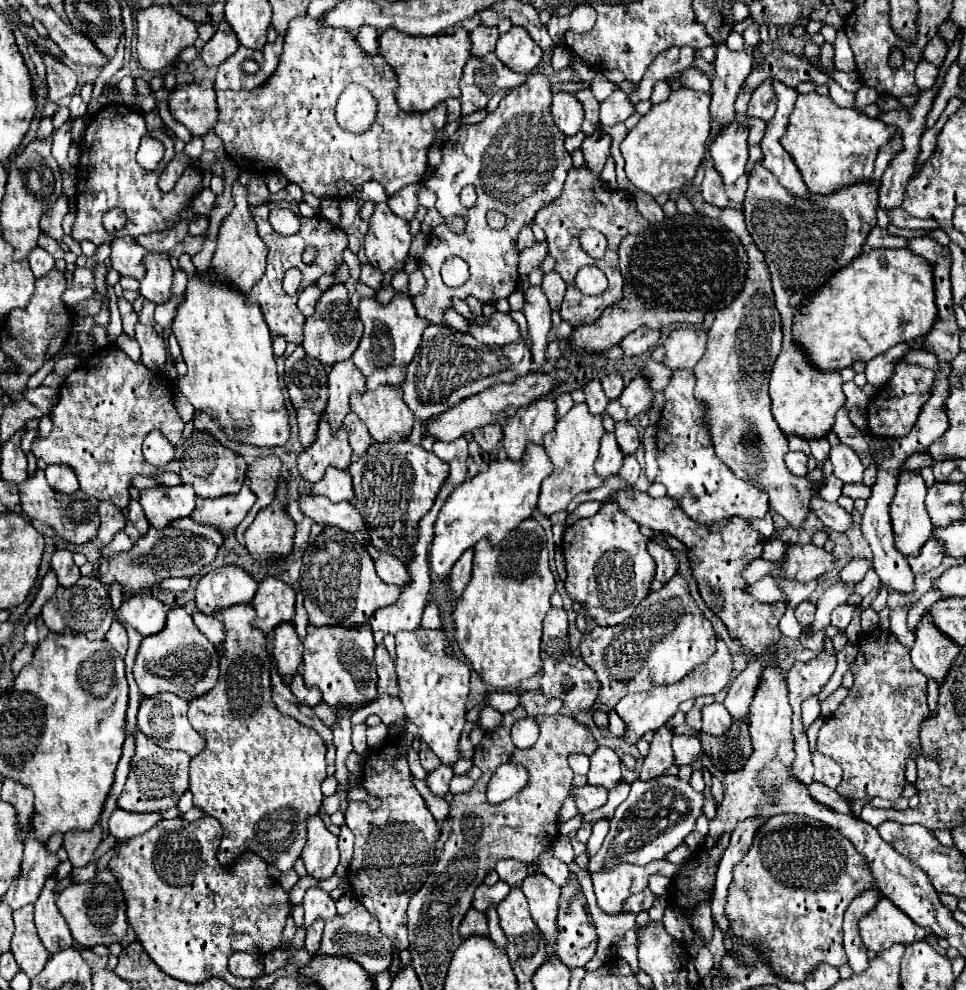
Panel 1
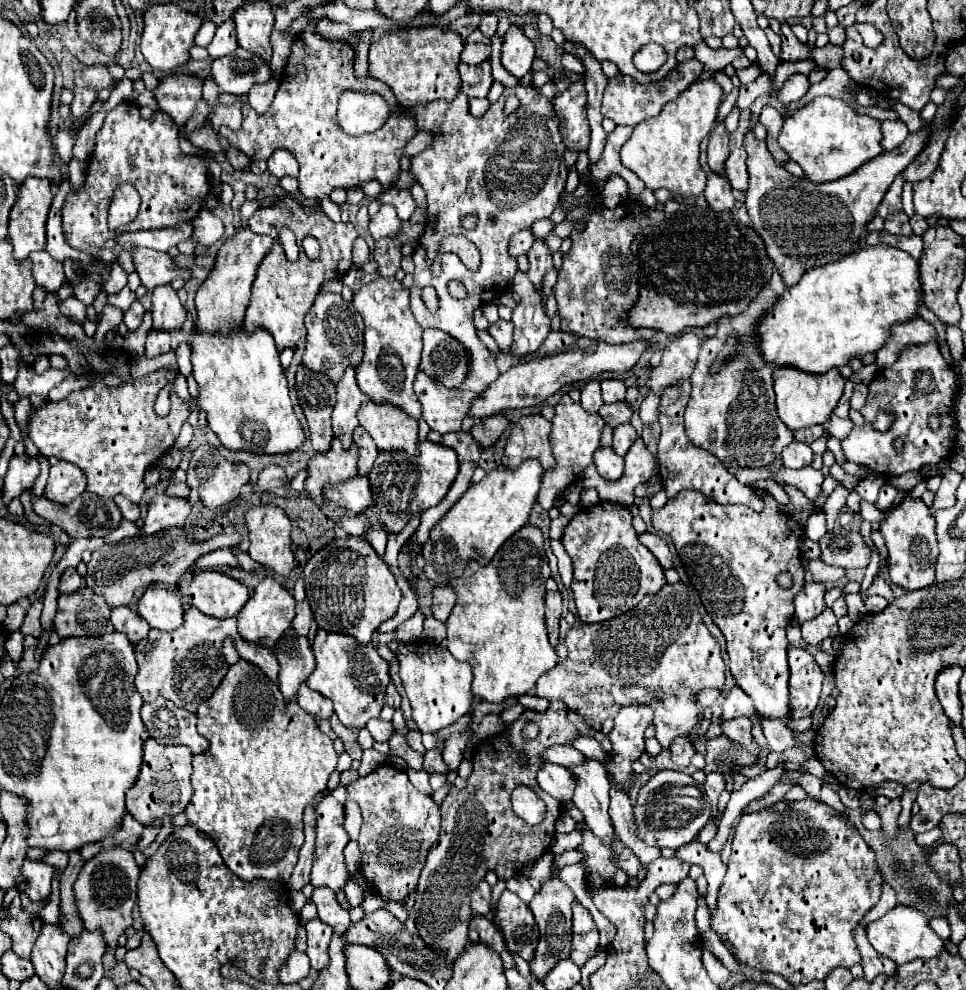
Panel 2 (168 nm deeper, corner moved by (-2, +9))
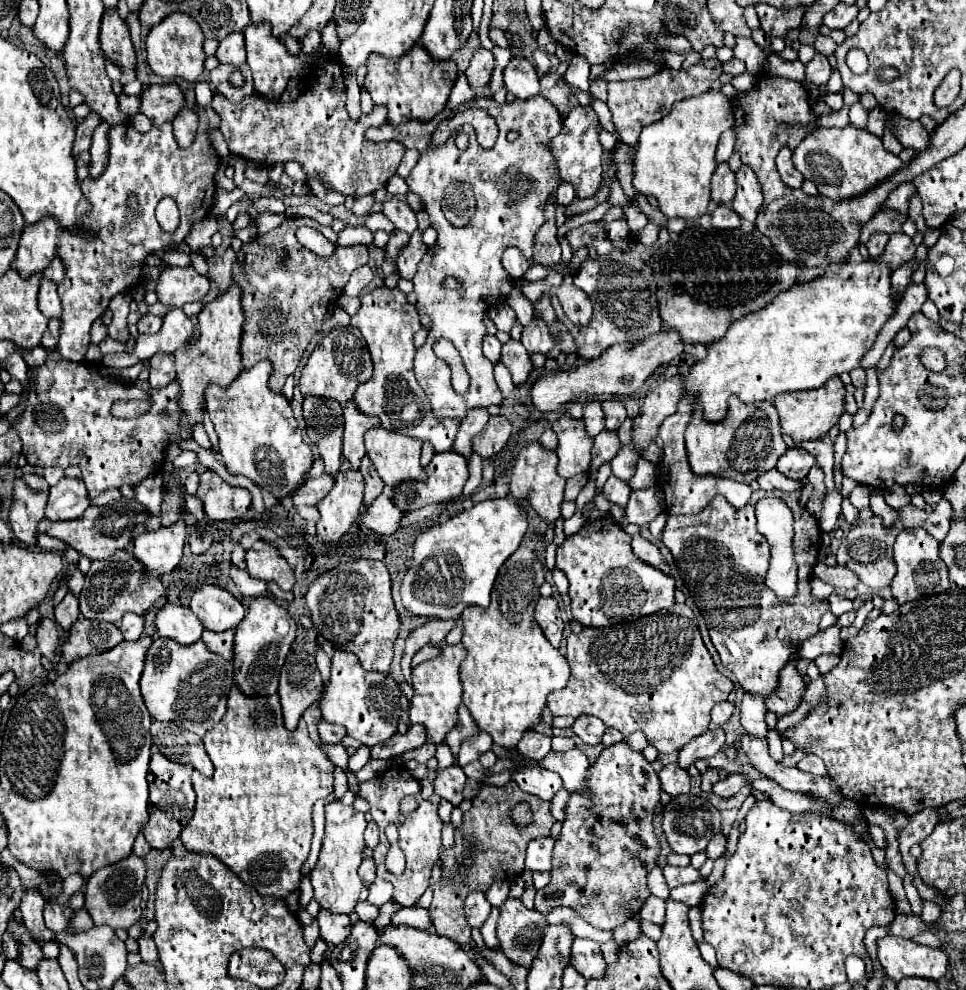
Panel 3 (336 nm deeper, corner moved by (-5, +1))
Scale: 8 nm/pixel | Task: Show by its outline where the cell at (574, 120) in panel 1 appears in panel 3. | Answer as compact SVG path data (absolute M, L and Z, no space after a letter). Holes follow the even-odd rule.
M576 106L570 110L570 114L564 118L562 132L548 142L548 148L556 160L554 168L560 178L560 182L570 182L576 190L576 198L590 198L596 194L600 182L602 182L602 146L598 142L600 134L598 116L592 108Z

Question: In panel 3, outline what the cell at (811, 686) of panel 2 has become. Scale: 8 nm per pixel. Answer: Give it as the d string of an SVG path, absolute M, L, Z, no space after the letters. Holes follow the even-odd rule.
M790 660L778 674L778 688L770 696L764 696L764 704L770 712L784 716L796 710L800 694L804 692L806 682L804 678L796 672L796 662Z

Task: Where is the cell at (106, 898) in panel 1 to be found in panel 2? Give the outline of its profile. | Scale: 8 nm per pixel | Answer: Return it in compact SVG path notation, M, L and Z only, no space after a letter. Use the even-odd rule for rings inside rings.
M111 848L109 854L97 854L91 860L85 862L83 870L79 872L79 878L73 884L75 894L75 906L83 920L85 930L95 932L99 930L109 942L109 950L103 958L105 968L115 964L113 950L117 948L117 938L131 926L131 912L137 900L137 878L139 878L139 864L135 862L133 854L123 848Z

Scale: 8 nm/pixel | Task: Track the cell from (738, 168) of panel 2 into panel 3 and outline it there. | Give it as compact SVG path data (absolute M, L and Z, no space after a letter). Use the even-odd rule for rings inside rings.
M742 164L742 168L736 174L736 182L738 182L738 192L736 192L732 208L740 218L754 224L756 214L758 214L762 202L764 202L758 178L746 164Z

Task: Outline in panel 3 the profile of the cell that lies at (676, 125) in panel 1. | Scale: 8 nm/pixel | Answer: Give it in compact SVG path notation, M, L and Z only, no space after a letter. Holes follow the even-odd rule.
M706 92L696 98L684 98L678 102L678 108L674 108L666 118L662 118L656 124L646 126L640 134L638 142L638 152L636 152L636 170L634 170L634 188L636 192L648 196L652 194L658 200L658 208L668 216L668 218L684 218L684 220L694 220L704 214L708 214L708 204L710 204L710 178L718 166L714 154L718 146L718 138L724 130L728 130L734 122L732 116L732 106L730 100L720 94L720 92Z

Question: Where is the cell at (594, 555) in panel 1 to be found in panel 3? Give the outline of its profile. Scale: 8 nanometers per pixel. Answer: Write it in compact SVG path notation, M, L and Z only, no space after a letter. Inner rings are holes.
M612 518L588 520L578 534L566 538L564 544L556 550L556 568L562 570L570 582L568 596L572 600L572 616L582 626L610 626L658 612L668 612L674 606L674 578L654 570L652 566L646 566L644 562L638 562L630 550L630 536Z

